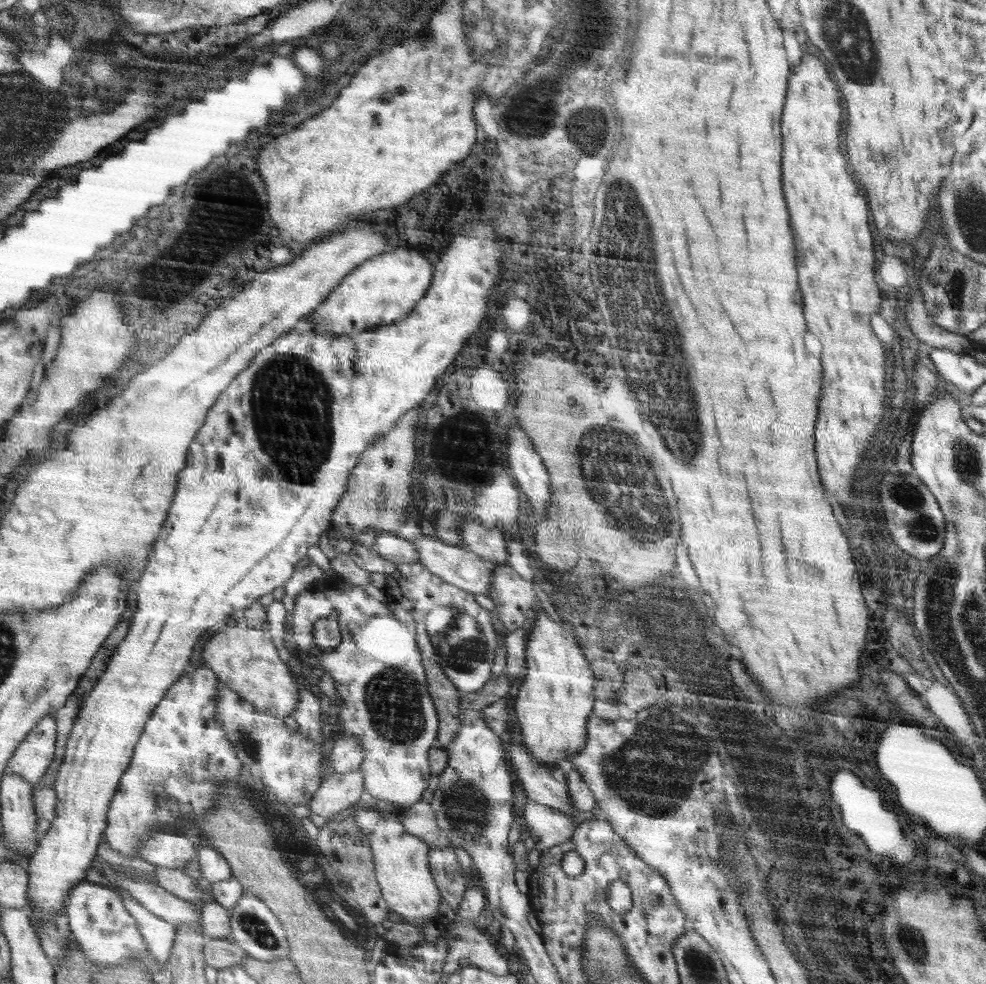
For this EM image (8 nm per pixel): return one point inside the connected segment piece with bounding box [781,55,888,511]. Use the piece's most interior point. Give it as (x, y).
(835, 250)

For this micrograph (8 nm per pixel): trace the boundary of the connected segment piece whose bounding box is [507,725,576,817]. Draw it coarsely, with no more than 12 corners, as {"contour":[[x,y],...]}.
{"contour":[[518,725],[507,739],[525,796],[570,817],[567,775],[528,752]]}

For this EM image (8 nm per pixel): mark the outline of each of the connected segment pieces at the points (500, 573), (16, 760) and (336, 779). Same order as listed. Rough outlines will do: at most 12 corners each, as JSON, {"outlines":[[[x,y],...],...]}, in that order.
{"outlines":[[[496,564],[487,596],[508,633],[540,605],[532,583]],[[57,717],[45,718],[7,772],[39,786],[58,753]],[[360,769],[332,773],[308,806],[330,819],[358,802],[365,786]]]}

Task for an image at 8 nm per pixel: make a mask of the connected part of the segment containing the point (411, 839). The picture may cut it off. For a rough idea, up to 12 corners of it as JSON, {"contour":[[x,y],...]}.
{"contour":[[358,808],[386,906],[417,929],[438,914],[431,847],[400,817]]}

